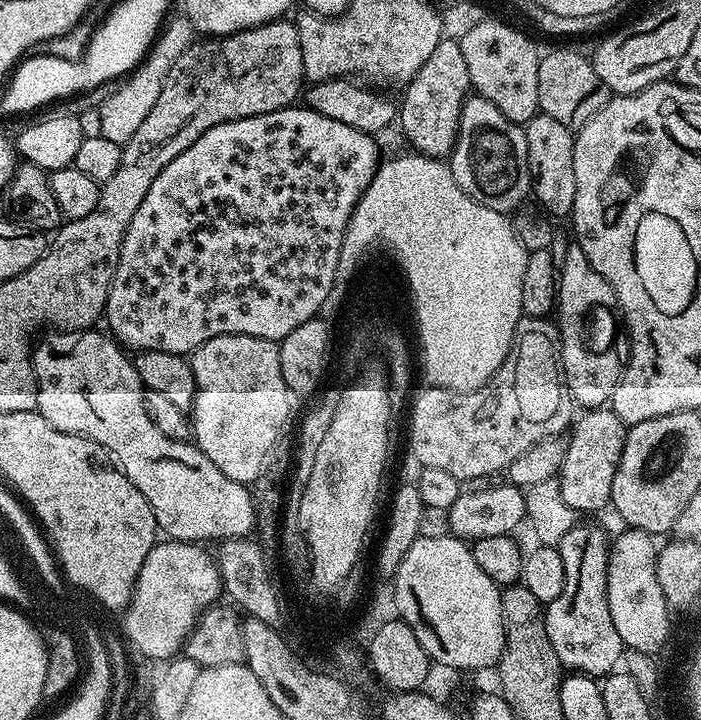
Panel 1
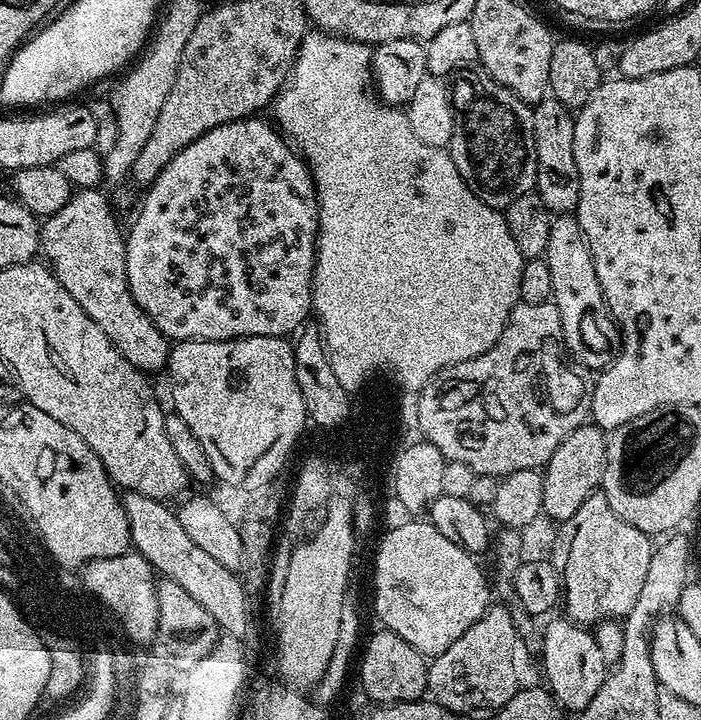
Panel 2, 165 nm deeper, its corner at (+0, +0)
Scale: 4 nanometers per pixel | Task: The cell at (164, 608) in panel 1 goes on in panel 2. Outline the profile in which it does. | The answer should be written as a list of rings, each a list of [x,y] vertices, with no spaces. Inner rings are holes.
[[[135,550],[121,556],[95,561],[83,569],[84,584],[120,619],[124,632],[132,640],[147,645],[155,637],[158,622],[157,573],[148,559]]]

